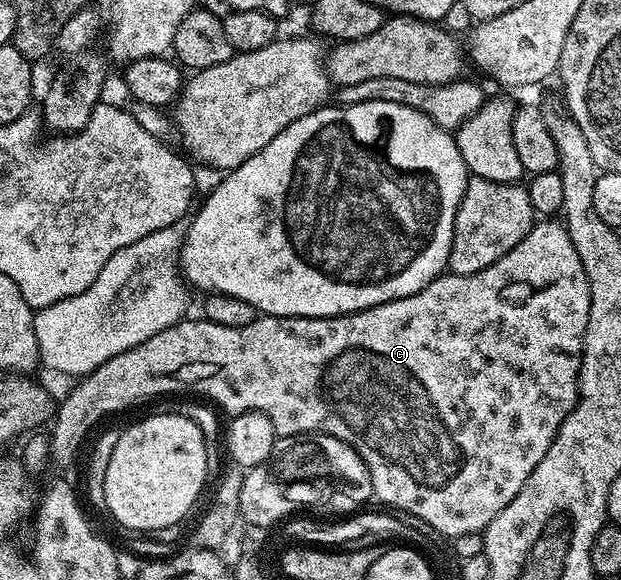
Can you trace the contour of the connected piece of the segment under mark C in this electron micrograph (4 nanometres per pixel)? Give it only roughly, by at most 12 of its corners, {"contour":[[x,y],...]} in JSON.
{"contour":[[543,218],[346,316],[178,320],[58,403],[67,464],[166,392],[355,448],[454,538],[579,401],[589,278]]}

